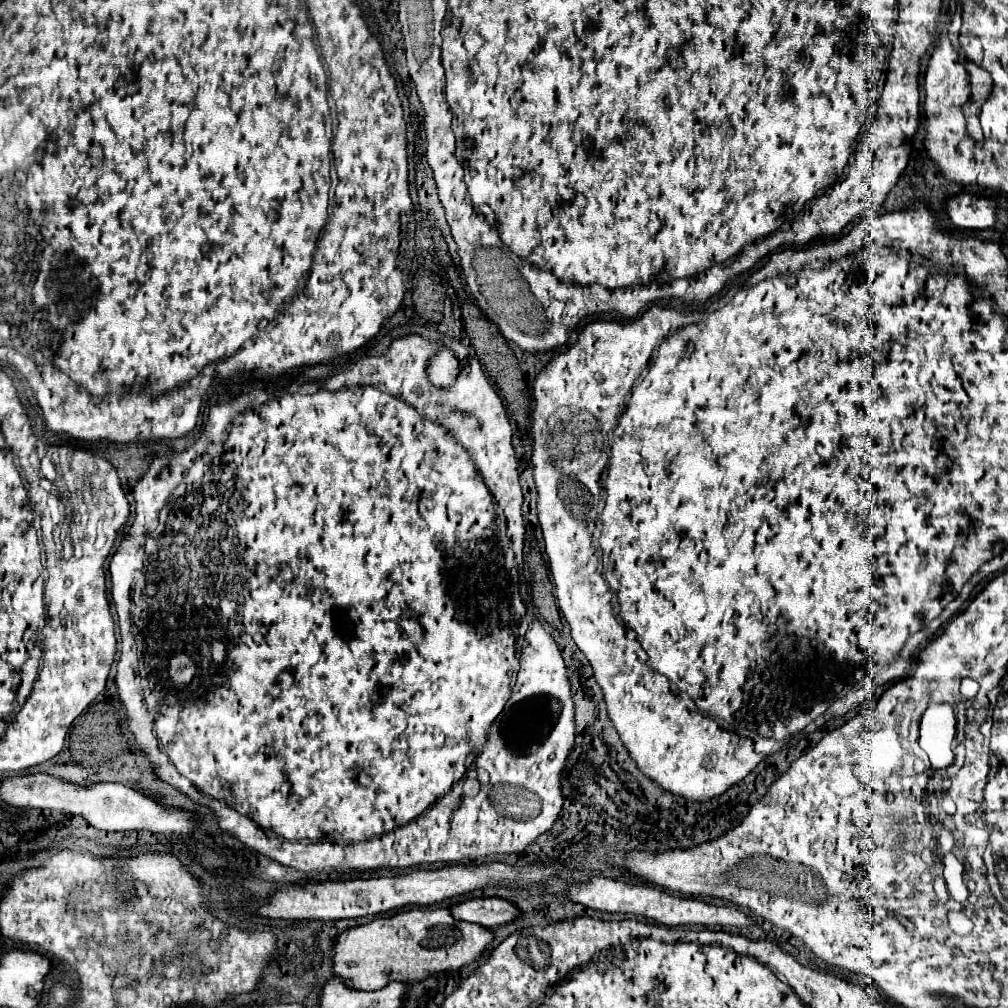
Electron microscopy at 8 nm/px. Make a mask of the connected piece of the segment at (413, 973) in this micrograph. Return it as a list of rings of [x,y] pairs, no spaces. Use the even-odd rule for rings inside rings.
[[[411,909],[355,925],[333,941],[333,971],[349,989],[377,991],[391,981],[421,979],[435,971],[459,969],[475,961],[493,939],[491,931],[451,917],[449,909]]]

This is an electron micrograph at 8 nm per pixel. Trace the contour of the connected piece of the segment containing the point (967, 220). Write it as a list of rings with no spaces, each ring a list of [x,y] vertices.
[[[971,193],[955,195],[947,201],[949,219],[961,229],[989,229],[995,225],[997,203]]]

